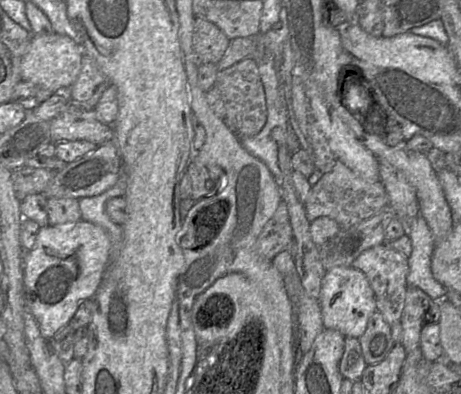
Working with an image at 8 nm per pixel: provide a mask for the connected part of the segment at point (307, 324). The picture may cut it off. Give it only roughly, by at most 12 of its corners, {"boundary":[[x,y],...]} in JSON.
{"boundary":[[291,253],[272,264],[295,310],[299,350],[325,329],[319,300],[302,287]]}

